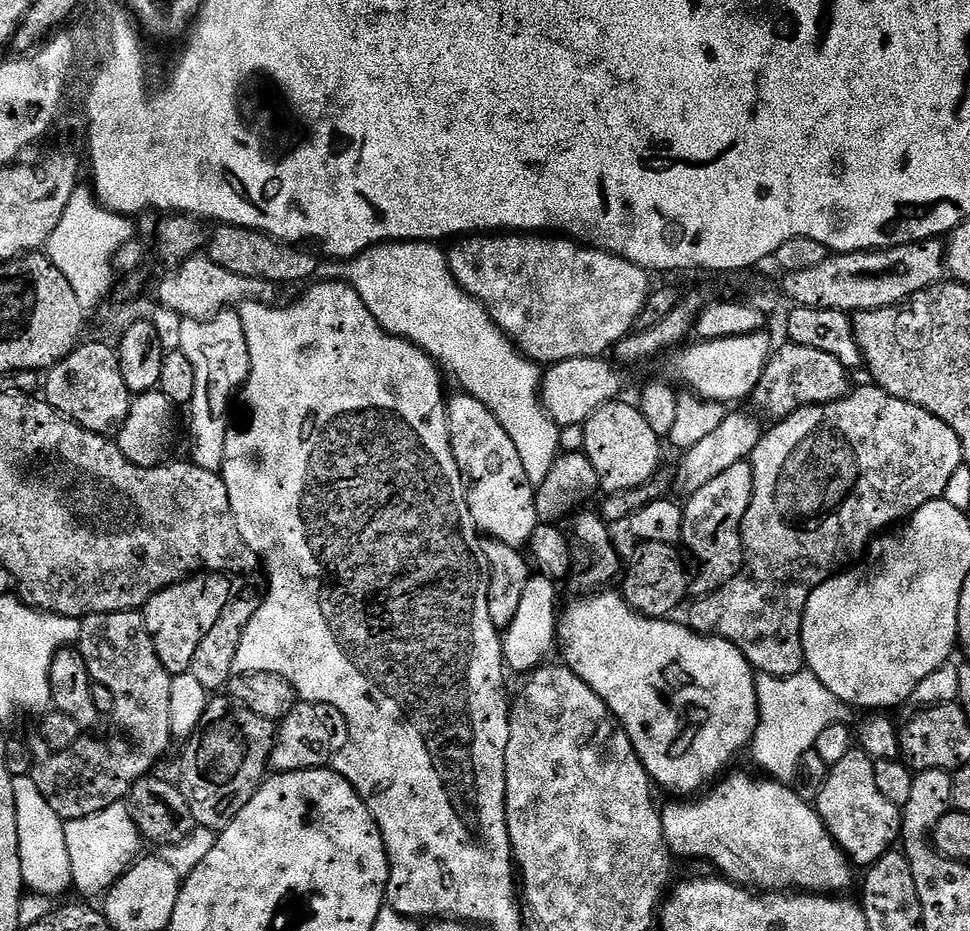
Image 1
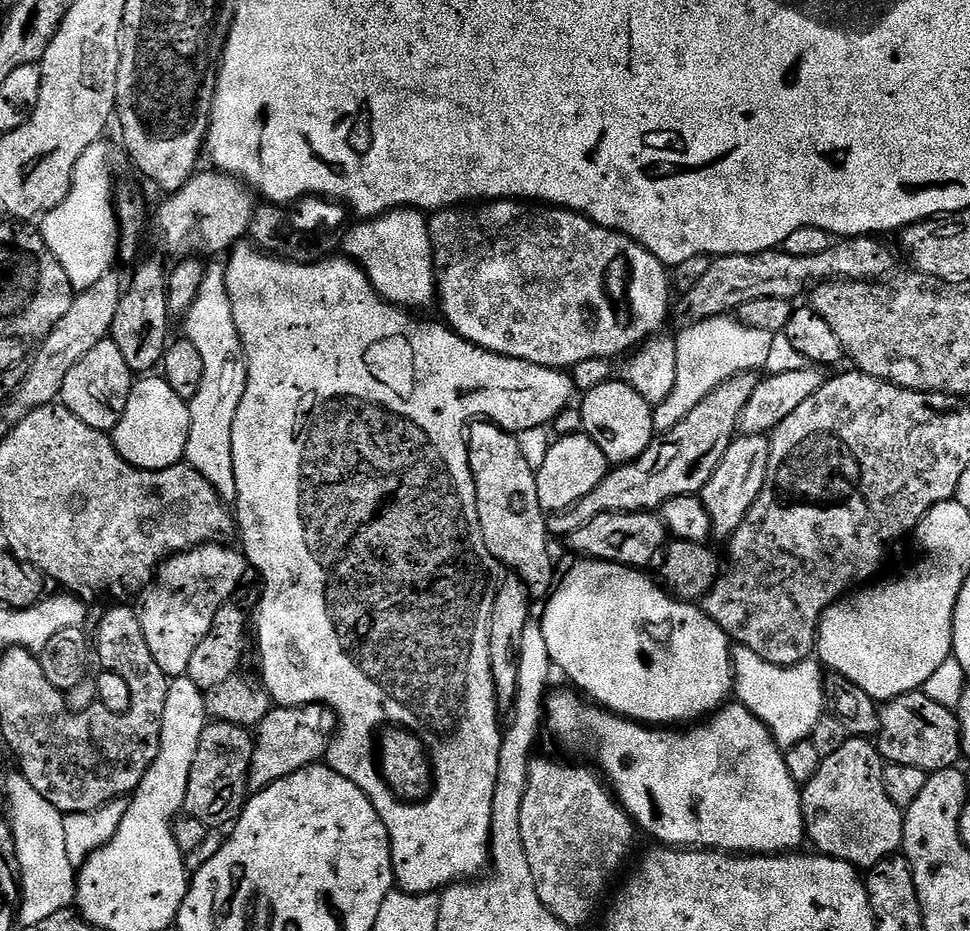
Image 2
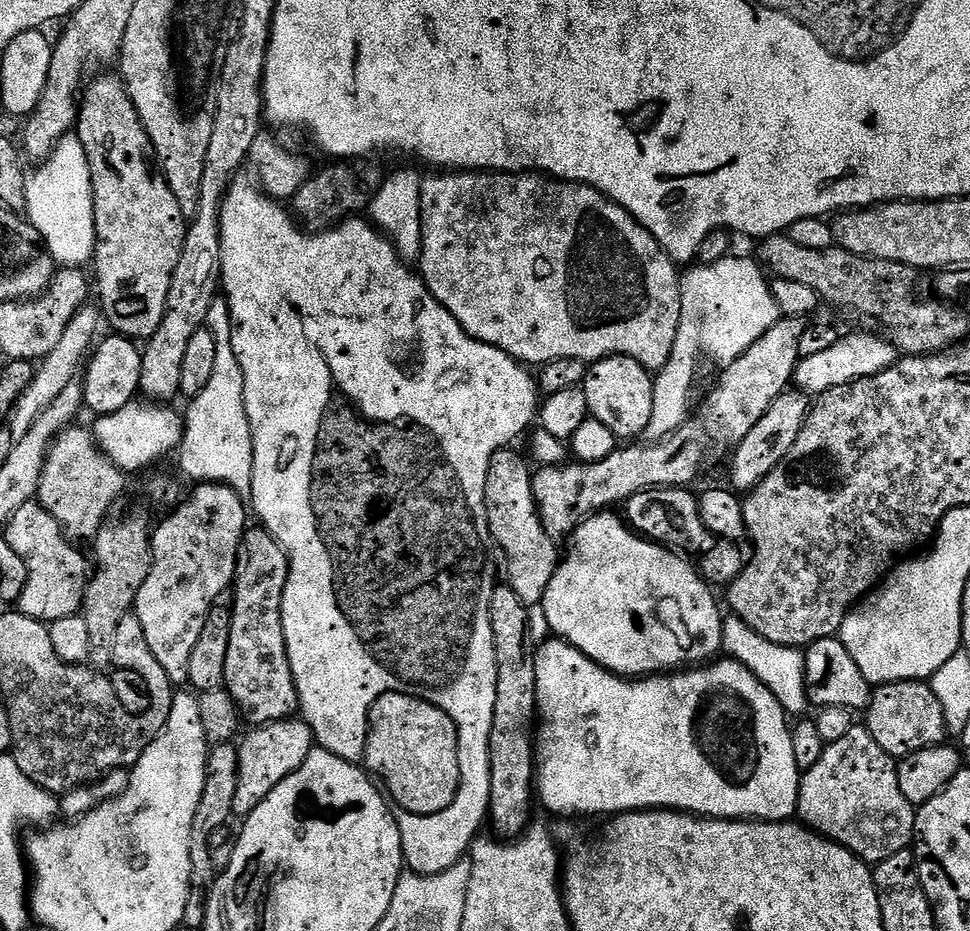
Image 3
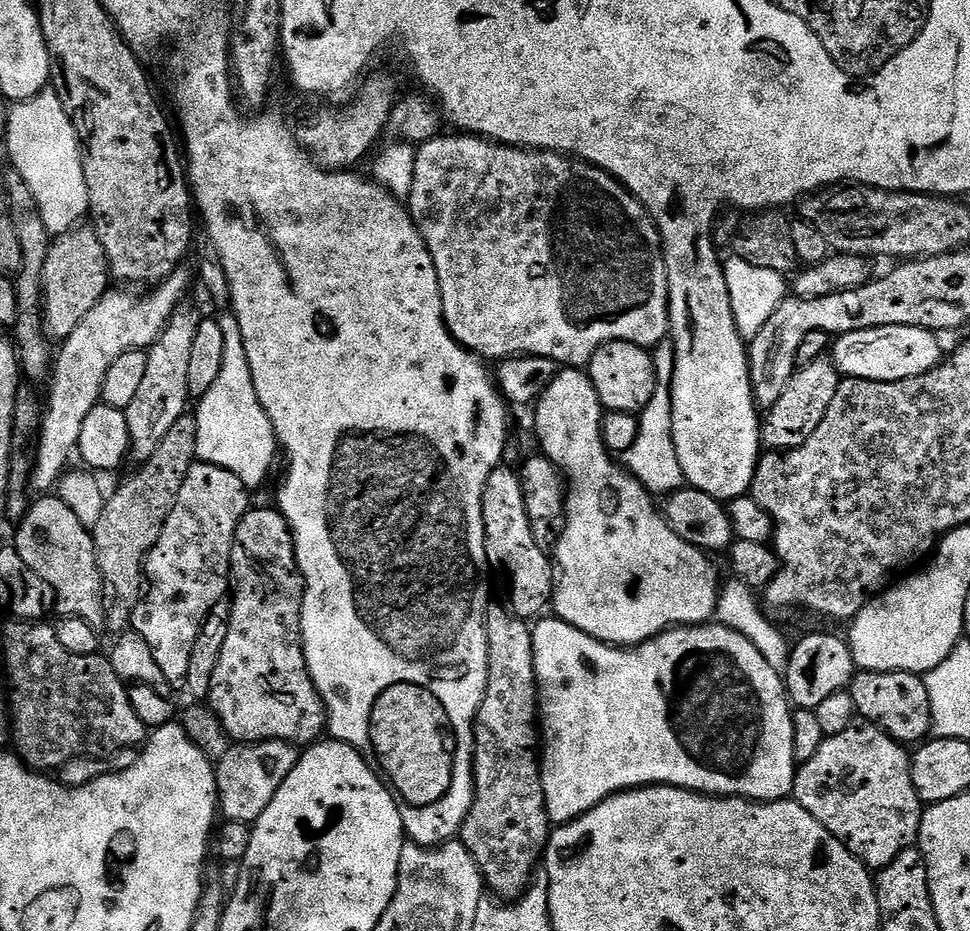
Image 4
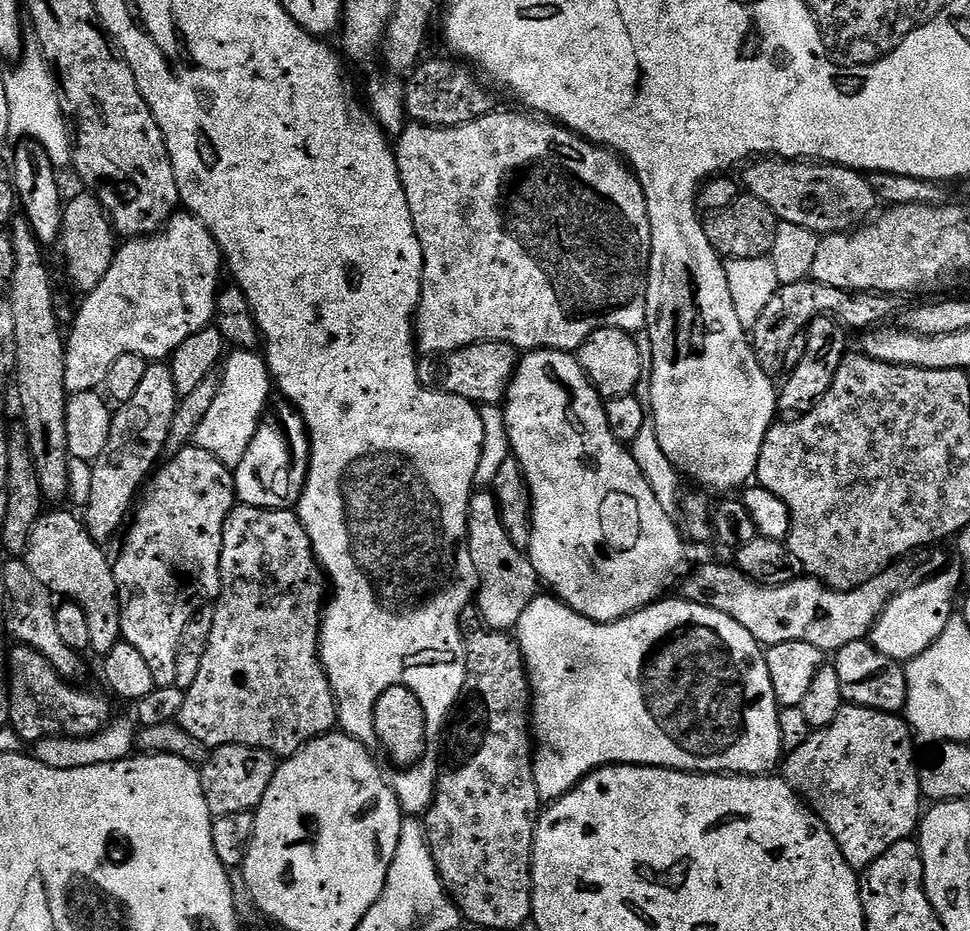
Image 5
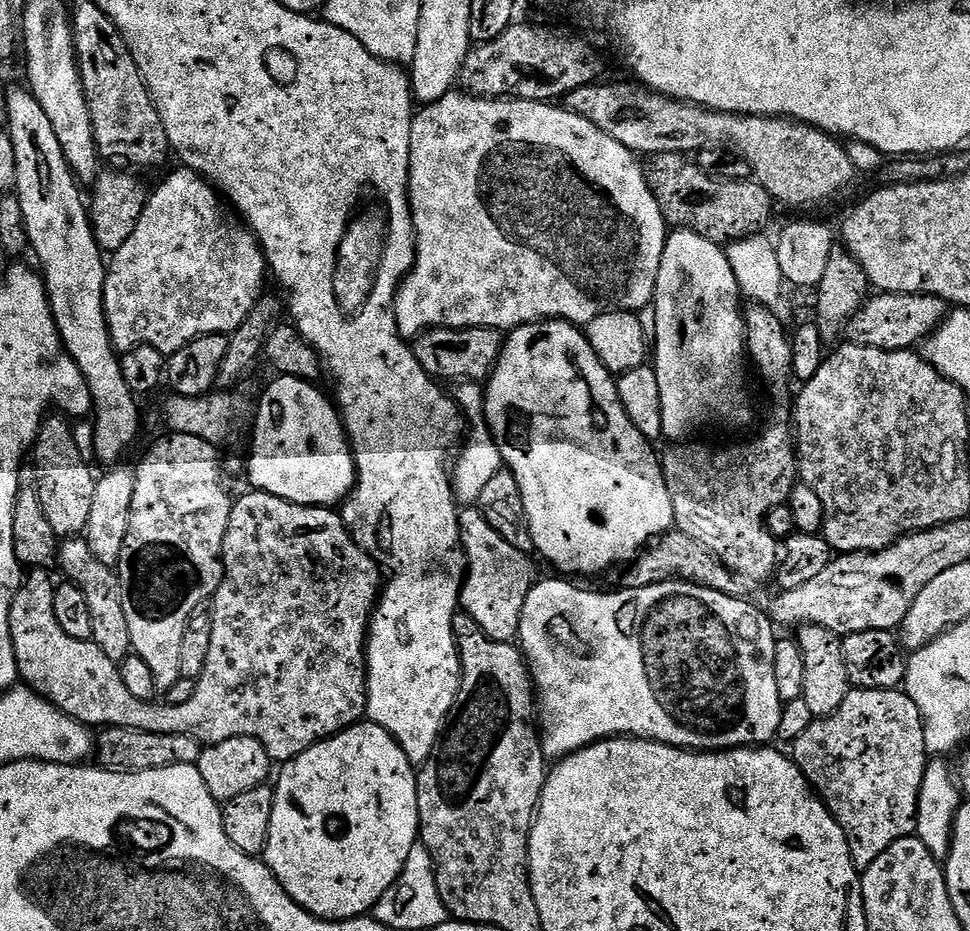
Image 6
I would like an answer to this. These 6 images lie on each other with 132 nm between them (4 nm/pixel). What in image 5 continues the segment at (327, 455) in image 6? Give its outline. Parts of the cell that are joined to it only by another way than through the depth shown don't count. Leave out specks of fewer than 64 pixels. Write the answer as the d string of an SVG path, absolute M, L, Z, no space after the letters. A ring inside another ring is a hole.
M268 422L261 423L246 458L242 458L242 462L234 468L237 501L248 504L251 508L287 509L289 506L299 505L309 465L307 455L296 456L282 429L271 428Z

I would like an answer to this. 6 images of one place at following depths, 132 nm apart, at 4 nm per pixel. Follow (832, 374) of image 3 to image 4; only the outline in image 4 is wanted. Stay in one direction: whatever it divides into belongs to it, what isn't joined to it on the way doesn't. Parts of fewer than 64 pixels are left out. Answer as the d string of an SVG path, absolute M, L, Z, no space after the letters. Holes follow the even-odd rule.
M878 326L845 332L835 337L830 359L841 377L849 380L873 380L879 384L898 382L926 374L942 359L941 337L927 328L914 326Z

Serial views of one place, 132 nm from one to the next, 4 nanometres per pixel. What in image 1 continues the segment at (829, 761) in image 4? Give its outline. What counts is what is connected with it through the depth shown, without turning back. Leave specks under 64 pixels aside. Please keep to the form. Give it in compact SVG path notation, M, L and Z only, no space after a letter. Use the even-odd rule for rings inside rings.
M854 750L842 758L842 762L828 769L826 786L822 786L820 797L814 807L822 822L828 827L828 834L836 840L836 845L850 857L853 865L867 866L878 862L882 854L893 851L892 844L902 836L902 812L878 791L878 781L874 779L876 761L866 753Z

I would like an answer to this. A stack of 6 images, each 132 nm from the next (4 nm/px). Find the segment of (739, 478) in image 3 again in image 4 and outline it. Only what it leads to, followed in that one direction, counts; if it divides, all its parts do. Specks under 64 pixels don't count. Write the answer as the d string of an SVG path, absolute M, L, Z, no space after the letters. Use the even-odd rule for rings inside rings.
M823 356L810 362L809 366L793 371L791 379L778 402L768 410L762 422L760 439L765 449L773 452L790 452L802 446L826 416L826 411L834 400L841 376L829 357Z

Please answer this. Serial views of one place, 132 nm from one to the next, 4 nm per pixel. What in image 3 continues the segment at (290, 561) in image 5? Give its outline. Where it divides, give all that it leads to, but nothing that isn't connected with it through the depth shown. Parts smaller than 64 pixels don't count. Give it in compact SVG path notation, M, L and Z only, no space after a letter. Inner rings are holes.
M249 527L245 531L244 539L240 542L240 549L236 555L236 579L234 593L236 604L231 605L232 629L230 630L230 650L226 650L226 674L224 688L236 704L245 721L249 725L273 724L279 720L286 720L297 715L300 699L294 686L294 674L290 670L290 658L286 650L286 638L282 630L282 598L284 587L288 581L288 556L280 548L280 544L263 527Z

